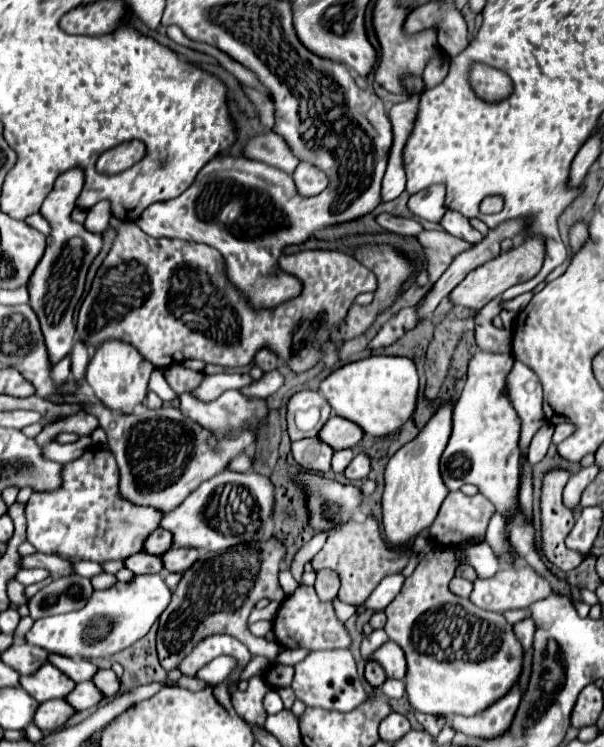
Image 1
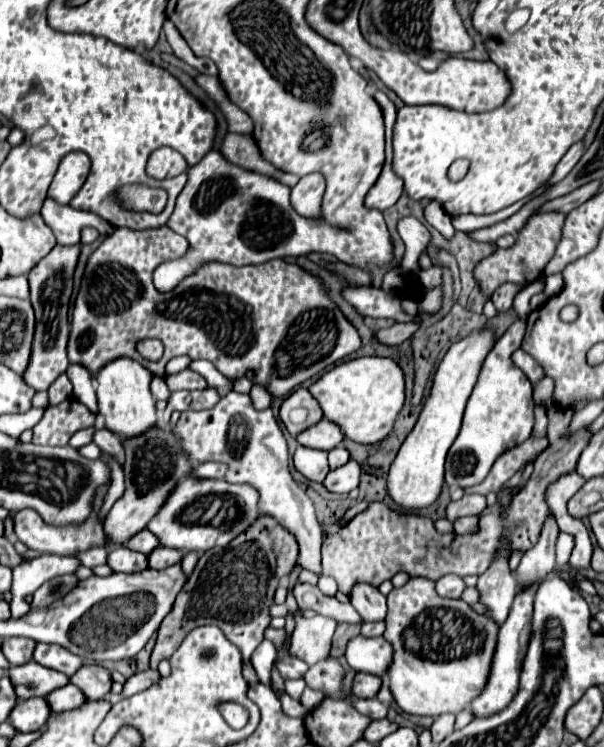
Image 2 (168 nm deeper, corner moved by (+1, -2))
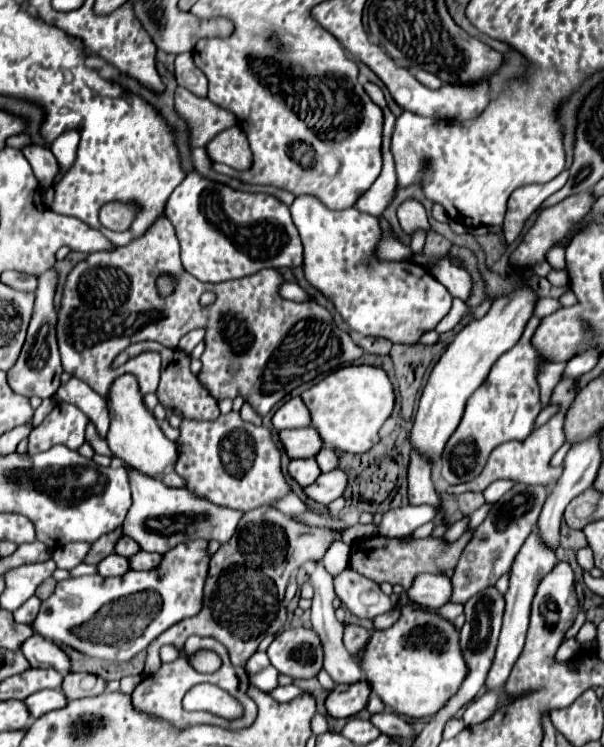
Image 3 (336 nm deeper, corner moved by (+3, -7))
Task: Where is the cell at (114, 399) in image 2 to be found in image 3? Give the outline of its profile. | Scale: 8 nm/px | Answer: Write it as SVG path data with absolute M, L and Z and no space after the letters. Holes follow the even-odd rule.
M125 373L125 375L117 377L111 383L105 401L107 401L107 409L109 409L109 417L111 417L107 443L109 443L109 447L117 459L121 459L123 463L129 463L131 467L139 469L145 475L161 473L167 465L175 463L175 459L177 459L175 443L163 435L161 427L157 425L157 419L145 407L135 375Z

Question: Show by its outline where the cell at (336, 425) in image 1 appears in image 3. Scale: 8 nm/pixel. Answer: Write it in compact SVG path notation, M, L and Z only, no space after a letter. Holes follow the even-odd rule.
M313 427L281 431L279 437L281 437L281 441L285 445L285 451L291 459L315 457L323 449L323 441Z

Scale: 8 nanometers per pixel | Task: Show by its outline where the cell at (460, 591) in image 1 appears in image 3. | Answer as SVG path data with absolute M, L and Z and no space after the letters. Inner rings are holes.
M419 575L407 595L425 607L443 607L453 595L453 583L447 575Z

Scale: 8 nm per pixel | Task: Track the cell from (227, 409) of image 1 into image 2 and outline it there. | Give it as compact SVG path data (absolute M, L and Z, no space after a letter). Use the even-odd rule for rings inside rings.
M229 392L213 408L201 412L183 412L173 428L189 462L223 462L229 472L225 482L249 484L259 492L259 512L277 518L299 542L299 566L321 576L321 526L313 502L293 480L289 472L289 452L285 436L271 410L255 410L247 394Z

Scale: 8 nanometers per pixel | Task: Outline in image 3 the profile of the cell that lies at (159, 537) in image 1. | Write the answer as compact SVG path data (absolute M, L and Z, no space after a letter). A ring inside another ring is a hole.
M125 535L125 539L121 539L121 543L117 543L117 553L123 555L123 557L131 557L131 555L137 555L141 551L139 543L133 541L131 537Z

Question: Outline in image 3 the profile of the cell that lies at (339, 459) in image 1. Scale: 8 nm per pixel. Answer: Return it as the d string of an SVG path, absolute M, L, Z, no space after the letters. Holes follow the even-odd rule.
M323 447L323 449L315 455L315 459L317 459L317 463L319 463L319 467L321 467L323 473L333 471L333 469L339 467L339 455L337 455L331 447Z

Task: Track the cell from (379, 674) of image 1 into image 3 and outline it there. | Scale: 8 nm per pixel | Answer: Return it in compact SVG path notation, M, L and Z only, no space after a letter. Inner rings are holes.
M365 679L349 685L335 685L325 701L327 713L333 717L351 717L367 707L369 695L371 687Z

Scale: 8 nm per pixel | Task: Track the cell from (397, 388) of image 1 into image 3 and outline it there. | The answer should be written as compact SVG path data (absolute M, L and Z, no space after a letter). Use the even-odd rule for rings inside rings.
M344 365L303 391L301 399L311 411L311 425L321 435L323 443L349 453L365 453L379 443L379 429L389 419L395 405L393 385L387 373L371 365Z

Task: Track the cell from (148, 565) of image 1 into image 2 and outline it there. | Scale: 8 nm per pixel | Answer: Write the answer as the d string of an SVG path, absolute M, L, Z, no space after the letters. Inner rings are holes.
M119 546L115 550L109 550L107 566L113 572L133 574L133 572L141 572L147 568L147 556L139 552L131 552L127 546Z

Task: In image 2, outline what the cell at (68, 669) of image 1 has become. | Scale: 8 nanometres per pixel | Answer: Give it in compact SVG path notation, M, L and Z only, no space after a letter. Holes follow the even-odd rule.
M39 642L35 646L33 660L39 662L41 666L59 670L59 672L63 672L67 676L73 676L81 668L81 664L83 664L83 660L77 654L71 654L69 650L63 650L63 646L45 644L45 642Z

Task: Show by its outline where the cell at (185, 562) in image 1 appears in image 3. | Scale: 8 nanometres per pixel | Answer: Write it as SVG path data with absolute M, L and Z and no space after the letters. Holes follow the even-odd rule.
M139 551L137 555L133 555L131 559L129 559L129 565L131 565L131 569L135 569L135 571L149 571L149 569L155 569L159 563L161 563L161 555L157 555L157 553L145 553L145 551Z

